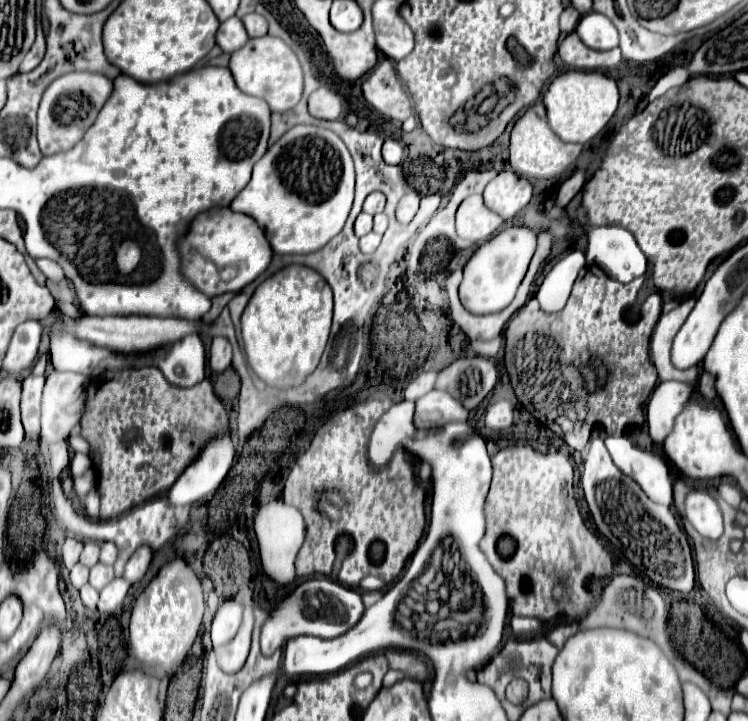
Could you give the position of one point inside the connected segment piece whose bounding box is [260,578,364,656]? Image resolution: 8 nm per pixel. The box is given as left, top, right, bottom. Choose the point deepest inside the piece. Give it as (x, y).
(319, 607)

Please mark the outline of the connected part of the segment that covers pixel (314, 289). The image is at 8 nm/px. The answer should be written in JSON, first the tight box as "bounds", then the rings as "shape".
{"bounds":[242,266,332,388],"shape":[[[286,266],[264,280],[242,314],[244,352],[254,374],[272,388],[296,388],[318,366],[332,324],[332,290],[312,268]]]}

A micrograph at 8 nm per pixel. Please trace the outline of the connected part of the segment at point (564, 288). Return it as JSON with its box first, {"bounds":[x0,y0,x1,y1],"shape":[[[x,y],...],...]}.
{"bounds":[536,250,584,312],"shape":[[[572,250],[552,266],[552,270],[542,280],[540,290],[536,292],[544,312],[558,312],[566,306],[572,284],[584,264],[584,254],[580,250]]]}

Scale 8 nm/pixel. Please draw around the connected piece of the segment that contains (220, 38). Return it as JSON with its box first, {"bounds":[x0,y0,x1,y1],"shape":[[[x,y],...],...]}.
{"bounds":[216,16,250,54],"shape":[[[232,16],[226,22],[222,22],[220,28],[218,28],[218,34],[216,34],[216,44],[226,54],[232,54],[232,52],[240,50],[248,40],[250,40],[250,36],[246,34],[244,24],[238,16]]]}

